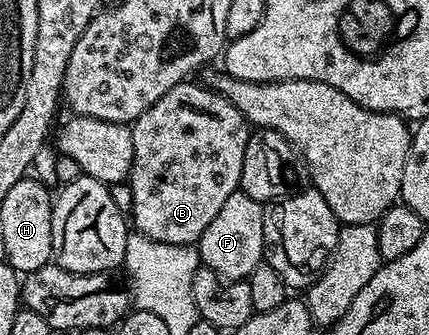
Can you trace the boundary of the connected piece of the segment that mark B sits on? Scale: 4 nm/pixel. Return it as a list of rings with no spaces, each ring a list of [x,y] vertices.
[[[183,81],[177,83],[172,89],[168,89],[168,93],[164,93],[164,97],[160,97],[156,101],[156,105],[152,105],[147,109],[140,118],[134,120],[130,127],[134,160],[132,161],[128,182],[132,189],[132,201],[134,204],[129,214],[132,216],[132,223],[136,230],[144,237],[152,237],[152,241],[164,241],[168,245],[197,244],[198,239],[204,233],[204,229],[208,229],[208,225],[215,219],[216,213],[220,213],[220,208],[223,207],[224,201],[228,201],[228,197],[232,197],[232,193],[239,190],[242,181],[242,170],[244,169],[244,149],[250,140],[251,130],[251,124],[246,122],[245,117],[240,113],[240,109],[236,109],[236,105],[232,105],[223,95],[218,95],[201,82]]]

